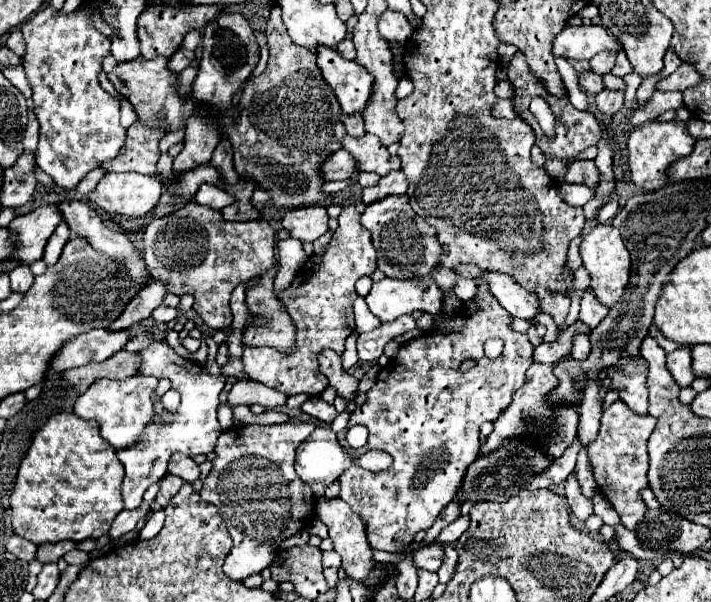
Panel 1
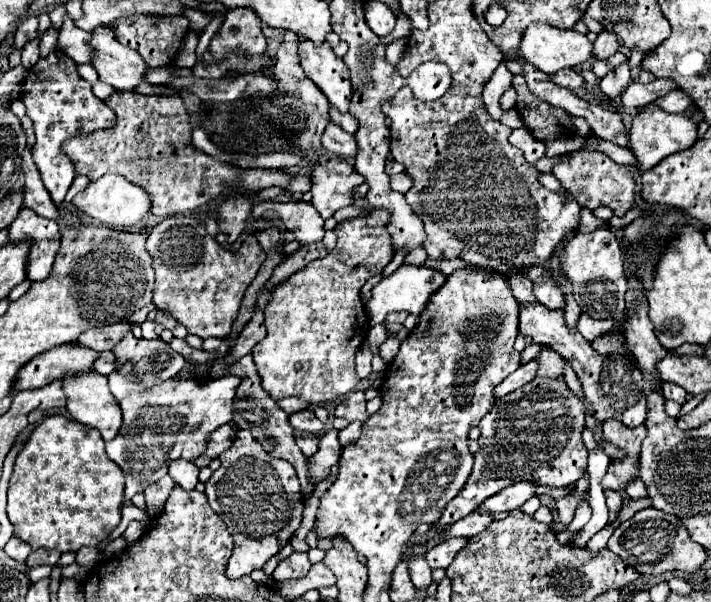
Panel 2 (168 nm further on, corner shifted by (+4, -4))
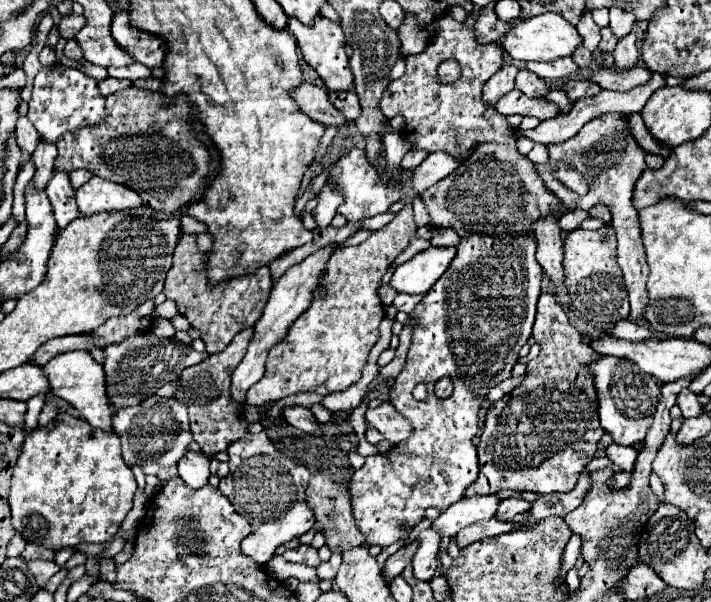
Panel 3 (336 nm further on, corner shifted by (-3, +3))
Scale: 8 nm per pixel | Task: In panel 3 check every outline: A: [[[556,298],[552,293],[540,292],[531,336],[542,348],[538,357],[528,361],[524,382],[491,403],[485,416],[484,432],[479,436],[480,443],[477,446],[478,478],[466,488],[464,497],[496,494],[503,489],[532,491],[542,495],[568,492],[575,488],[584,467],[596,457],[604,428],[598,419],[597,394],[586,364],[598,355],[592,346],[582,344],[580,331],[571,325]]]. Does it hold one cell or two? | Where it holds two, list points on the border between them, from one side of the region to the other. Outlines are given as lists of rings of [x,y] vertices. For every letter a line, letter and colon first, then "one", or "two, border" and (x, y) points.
A: one

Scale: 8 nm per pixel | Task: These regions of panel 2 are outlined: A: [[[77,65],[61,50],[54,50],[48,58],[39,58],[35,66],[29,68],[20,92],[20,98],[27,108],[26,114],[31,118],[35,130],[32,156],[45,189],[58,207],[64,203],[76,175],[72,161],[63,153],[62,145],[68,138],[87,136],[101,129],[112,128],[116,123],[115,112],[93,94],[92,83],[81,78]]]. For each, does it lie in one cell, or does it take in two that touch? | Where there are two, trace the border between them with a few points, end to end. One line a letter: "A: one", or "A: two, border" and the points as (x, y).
A: one

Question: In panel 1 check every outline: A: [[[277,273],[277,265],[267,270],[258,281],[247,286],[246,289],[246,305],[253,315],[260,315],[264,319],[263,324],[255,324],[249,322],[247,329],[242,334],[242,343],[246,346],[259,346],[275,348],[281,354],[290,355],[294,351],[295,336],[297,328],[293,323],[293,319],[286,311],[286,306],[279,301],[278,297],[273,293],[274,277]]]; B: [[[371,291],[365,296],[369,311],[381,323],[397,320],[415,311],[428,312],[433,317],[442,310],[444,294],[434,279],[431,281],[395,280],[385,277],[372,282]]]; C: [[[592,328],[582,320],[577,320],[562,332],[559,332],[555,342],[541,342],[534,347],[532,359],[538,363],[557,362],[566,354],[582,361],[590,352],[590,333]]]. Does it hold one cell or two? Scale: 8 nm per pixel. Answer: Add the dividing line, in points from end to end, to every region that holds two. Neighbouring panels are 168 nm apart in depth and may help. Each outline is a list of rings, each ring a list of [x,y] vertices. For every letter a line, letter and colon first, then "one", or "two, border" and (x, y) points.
A: one
B: one
C: two, border (589, 335), (579, 333), (572, 340), (571, 353)

